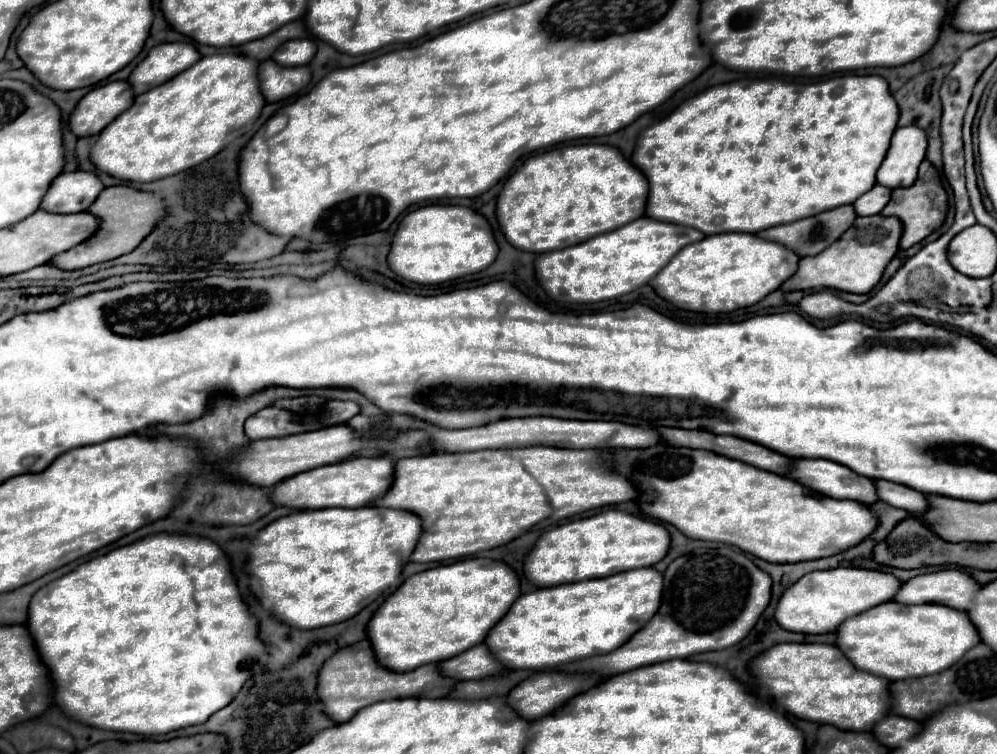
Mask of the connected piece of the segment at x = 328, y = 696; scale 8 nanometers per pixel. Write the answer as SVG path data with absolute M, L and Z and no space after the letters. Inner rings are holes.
M360 640L352 646L340 648L334 652L318 670L318 686L316 694L318 700L322 702L322 712L338 722L350 720L360 708L382 702L382 700L396 700L396 698L442 698L448 694L448 690L456 684L458 680L446 678L438 672L436 664L426 664L410 672L392 672L382 666L378 666L372 646L368 640Z

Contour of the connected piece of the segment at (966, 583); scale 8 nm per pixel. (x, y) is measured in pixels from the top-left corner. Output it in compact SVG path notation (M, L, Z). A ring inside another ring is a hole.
M940 570L902 582L892 600L898 604L942 604L964 610L978 588L980 584L960 570Z

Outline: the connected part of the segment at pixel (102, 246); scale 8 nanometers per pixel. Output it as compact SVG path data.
M112 186L112 188L104 188L86 212L100 218L98 230L88 240L76 244L68 252L56 254L48 262L54 268L78 270L78 268L114 260L122 254L132 252L146 238L146 232L150 232L150 228L154 228L154 224L158 224L158 216L162 216L162 204L158 204L158 198L150 192L140 192L130 186Z

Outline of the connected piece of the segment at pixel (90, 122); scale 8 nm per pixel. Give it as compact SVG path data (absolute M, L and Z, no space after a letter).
M126 80L108 82L90 90L72 110L70 114L70 130L78 138L94 136L106 128L114 118L118 118L130 104L134 102L134 94Z

